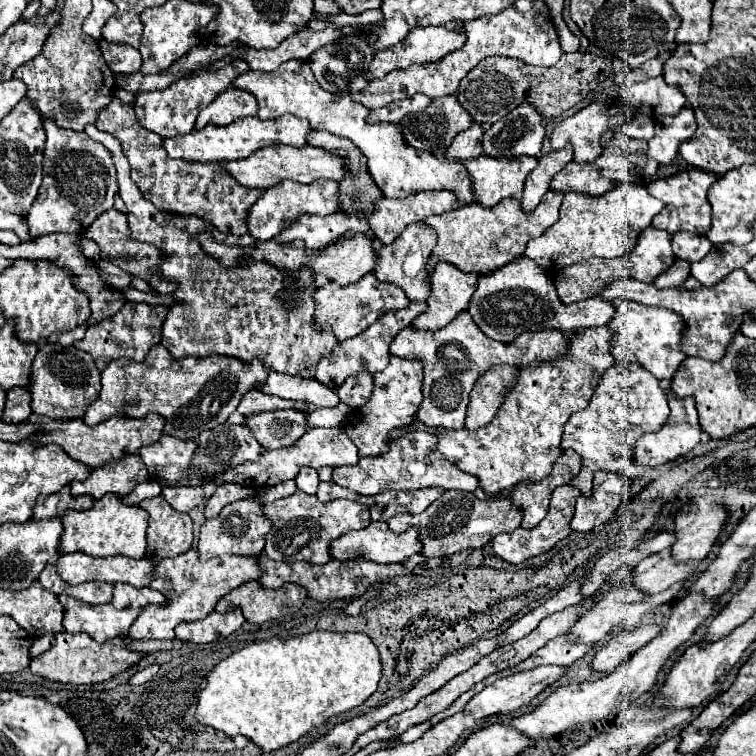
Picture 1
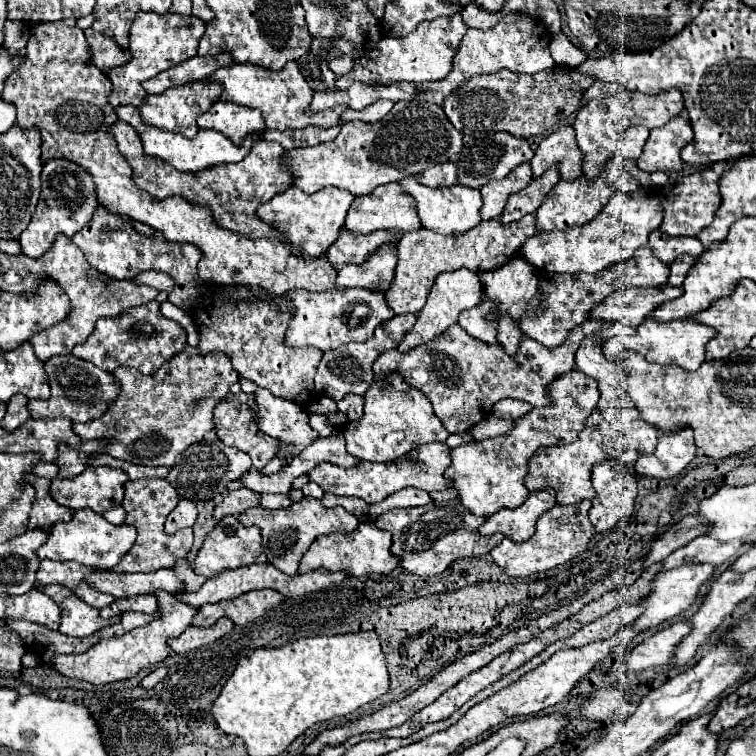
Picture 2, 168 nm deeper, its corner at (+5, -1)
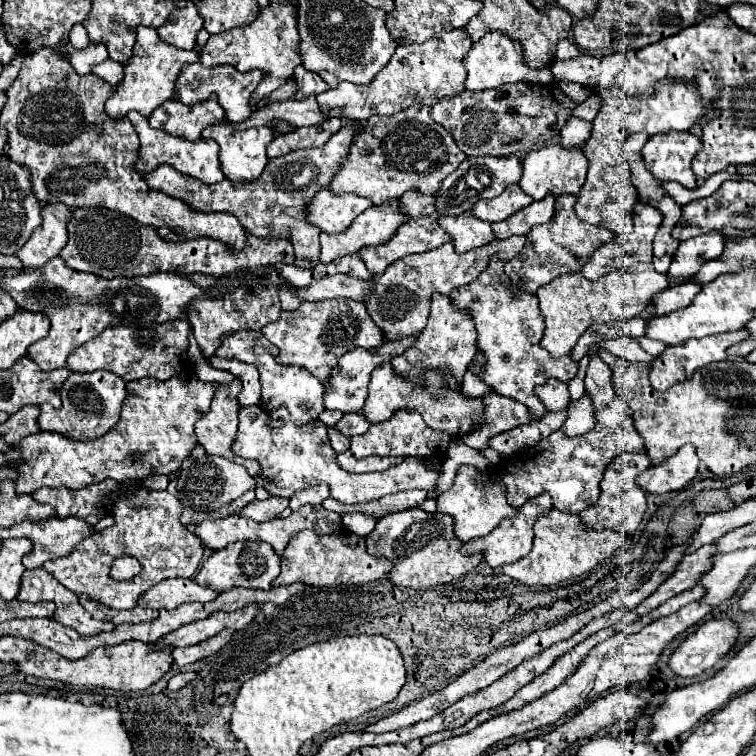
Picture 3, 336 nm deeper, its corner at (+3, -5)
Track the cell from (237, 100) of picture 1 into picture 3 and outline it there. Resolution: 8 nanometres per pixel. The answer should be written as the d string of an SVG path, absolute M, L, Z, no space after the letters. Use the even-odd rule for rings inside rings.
M228 119L216 123L216 125L208 125L202 131L202 137L206 139L214 139L220 145L220 163L222 163L222 171L226 175L226 179L232 181L252 181L258 179L268 157L266 157L266 147L272 143L274 139L274 131L270 127L250 127L250 129L234 129L232 123Z

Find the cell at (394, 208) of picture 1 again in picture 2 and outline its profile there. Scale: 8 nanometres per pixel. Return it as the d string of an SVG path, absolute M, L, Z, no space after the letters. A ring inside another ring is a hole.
M388 183L388 185L374 189L370 195L356 197L354 203L350 205L350 211L348 211L346 221L344 221L344 229L354 233L354 235L356 233L368 235L368 233L378 231L378 229L386 229L392 233L406 233L406 231L416 231L418 227L420 227L420 219L416 213L414 197L404 193L400 183Z

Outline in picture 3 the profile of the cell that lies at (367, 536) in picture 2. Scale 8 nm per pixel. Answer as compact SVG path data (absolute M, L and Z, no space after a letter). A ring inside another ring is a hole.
M300 531L292 537L284 551L282 571L272 585L292 585L306 583L314 587L328 585L362 585L370 581L378 581L388 575L392 563L384 557L374 557L366 551L366 539L354 535L350 531L342 531L340 535L316 535L314 531Z

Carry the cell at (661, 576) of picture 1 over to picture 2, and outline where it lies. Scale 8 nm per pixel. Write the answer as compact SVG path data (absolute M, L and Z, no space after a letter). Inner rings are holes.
M702 535L696 537L692 543L676 549L674 553L670 553L662 565L664 571L686 565L686 563L726 563L730 559L734 559L742 547L742 539L732 539L730 543L718 543L718 539L714 539L712 535Z

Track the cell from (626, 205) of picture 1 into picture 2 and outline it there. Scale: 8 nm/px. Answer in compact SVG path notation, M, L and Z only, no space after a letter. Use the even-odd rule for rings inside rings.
M638 189L634 193L616 191L594 221L582 227L572 227L566 231L552 231L552 233L542 233L538 237L530 237L524 243L522 253L540 271L598 273L608 265L630 259L636 249L648 243L650 231L660 227L660 223L662 223L662 203L652 189Z

